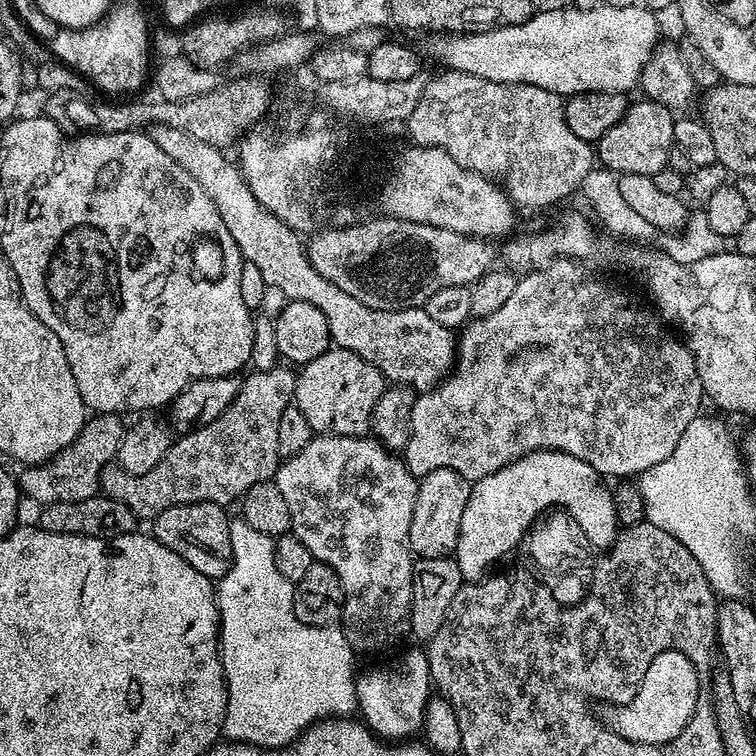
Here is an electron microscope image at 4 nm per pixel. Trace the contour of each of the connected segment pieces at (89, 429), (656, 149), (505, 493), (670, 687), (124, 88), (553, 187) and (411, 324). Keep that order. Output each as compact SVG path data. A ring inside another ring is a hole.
M101 412L85 419L84 429L78 434L70 446L66 446L56 456L51 456L44 464L34 464L23 469L24 473L19 473L18 483L21 493L32 500L37 500L37 505L57 504L58 502L82 502L86 498L97 495L100 492L100 475L107 464L113 463L118 454L118 446L122 446L124 437L125 421L115 412Z
M647 98L629 103L624 117L598 141L598 160L603 167L617 174L653 176L668 167L670 150L674 146L674 112Z
M531 452L514 463L507 464L502 470L490 474L486 478L472 484L472 493L466 502L466 510L462 510L462 526L458 534L458 546L454 559L458 570L464 575L465 581L483 580L489 575L492 563L499 556L507 554L511 548L521 547L522 541L529 535L530 529L549 510L563 510L577 520L578 525L585 531L591 547L598 550L611 548L616 541L618 525L614 514L614 502L609 485L604 485L599 472L594 470L582 458L574 458L565 452Z
M666 651L658 654L652 664L648 666L646 674L639 686L637 696L623 705L607 705L602 712L602 722L612 733L618 734L636 744L669 744L677 741L684 732L687 724L691 723L695 715L697 698L701 695L702 685L693 663L680 651Z
M101 20L86 28L63 28L57 29L50 38L50 48L55 56L53 56L59 63L65 64L81 76L88 79L95 87L96 85L110 93L107 95L118 96L114 94L124 94L138 89L144 82L146 74L150 72L150 64L142 58L142 50L126 50L120 48L120 32L112 32L112 24L103 24Z
M451 70L441 73L441 76L425 83L422 98L418 98L414 112L406 122L413 145L446 150L454 162L495 181L516 206L548 208L566 199L571 192L581 191L586 174L590 174L594 167L594 148L589 141L578 138L570 126L566 126L565 97L542 90L542 86L490 82L474 74Z
M155 125L150 135L164 153L170 154L170 158L206 190L210 202L214 202L218 214L222 214L222 222L226 222L226 230L230 230L230 238L238 246L241 257L258 266L265 285L271 291L273 288L281 292L285 301L310 302L322 310L335 347L350 350L358 354L358 358L370 362L384 375L385 381L406 384L413 390L431 390L448 375L458 343L453 329L438 326L438 322L420 308L399 308L396 312L378 310L366 306L366 302L358 302L358 298L346 294L346 290L338 290L334 282L322 278L322 274L314 270L301 233L261 206L239 167L233 161L231 164L221 149L168 125Z

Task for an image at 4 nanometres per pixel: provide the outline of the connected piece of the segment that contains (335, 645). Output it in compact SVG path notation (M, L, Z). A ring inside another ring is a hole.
M242 518L233 519L230 523L230 546L232 547L232 565L219 577L216 589L216 605L220 611L220 661L224 671L224 680L228 683L228 705L224 715L223 735L232 742L256 744L260 748L285 748L292 741L297 740L302 733L318 720L329 718L344 718L357 711L356 707L356 676L352 672L354 653L350 642L344 636L344 629L340 626L319 628L302 622L292 609L294 586L282 574L278 574L278 566L274 566L273 537L262 534L262 530L254 530L250 522Z

